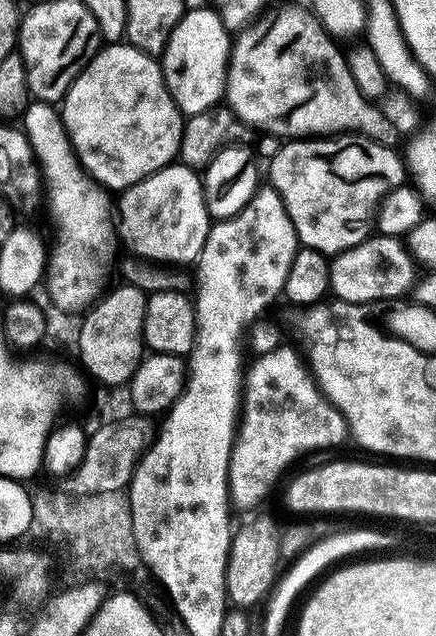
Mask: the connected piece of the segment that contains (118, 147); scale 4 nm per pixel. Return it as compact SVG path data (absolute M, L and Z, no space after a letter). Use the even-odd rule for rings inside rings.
M109 44L98 50L66 92L59 113L77 159L89 175L110 192L139 184L139 180L170 165L181 153L185 118L171 92L167 92L160 61L128 44Z

